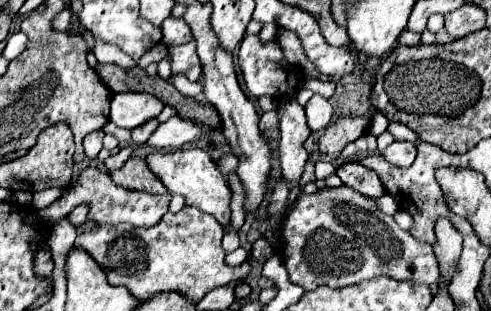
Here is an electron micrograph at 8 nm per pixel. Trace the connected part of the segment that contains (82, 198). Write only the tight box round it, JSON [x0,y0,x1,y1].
[32,167,170,227]

